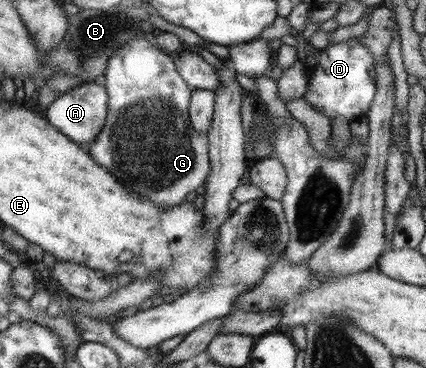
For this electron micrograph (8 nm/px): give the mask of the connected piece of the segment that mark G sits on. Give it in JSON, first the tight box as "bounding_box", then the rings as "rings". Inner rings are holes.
{"bounding_box":[85,35,209,209],"rings":[[[132,35],[136,39],[117,45],[115,54],[108,59],[104,76],[107,95],[105,125],[97,133],[94,143],[85,147],[90,157],[108,173],[144,199],[155,203],[160,209],[173,207],[182,202],[182,197],[200,187],[209,175],[209,143],[207,135],[199,134],[188,121],[190,89],[181,74],[174,71],[170,57],[158,51],[150,38]]]}

